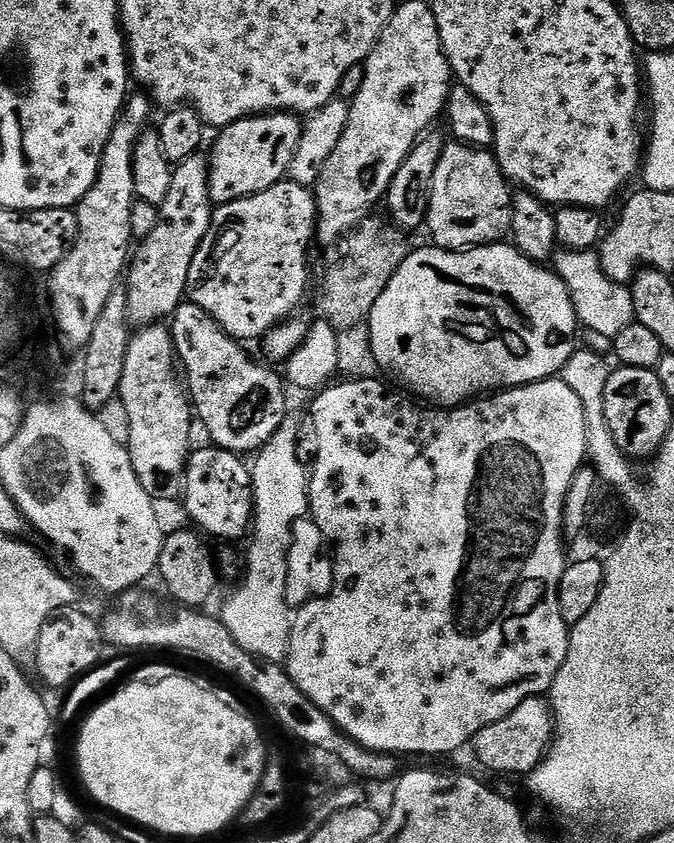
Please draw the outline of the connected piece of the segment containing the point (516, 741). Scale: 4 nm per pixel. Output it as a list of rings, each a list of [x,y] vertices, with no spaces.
[[[531,696],[526,698],[506,718],[478,730],[478,734],[473,736],[470,745],[470,751],[476,755],[476,760],[484,768],[489,768],[492,772],[501,772],[504,776],[527,777],[535,768],[544,761],[544,755],[552,747],[552,738],[554,735],[554,725],[552,723],[552,706],[544,696]]]

